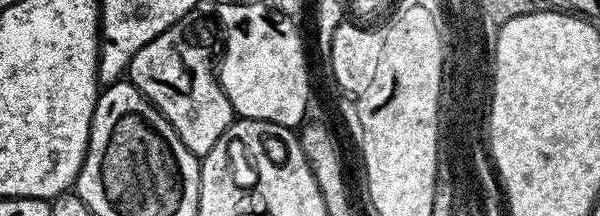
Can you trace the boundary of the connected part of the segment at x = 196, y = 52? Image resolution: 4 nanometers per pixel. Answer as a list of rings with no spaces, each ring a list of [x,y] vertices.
[[[182,23],[173,25],[140,47],[130,61],[128,77],[168,118],[184,147],[201,159],[211,156],[219,148],[218,140],[225,135],[226,128],[236,121],[236,114],[218,82],[215,66],[210,66],[205,51],[196,42],[190,41],[184,26]]]

